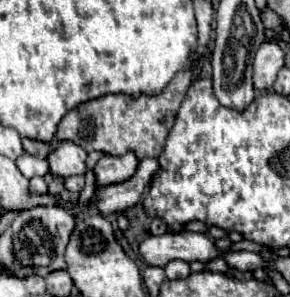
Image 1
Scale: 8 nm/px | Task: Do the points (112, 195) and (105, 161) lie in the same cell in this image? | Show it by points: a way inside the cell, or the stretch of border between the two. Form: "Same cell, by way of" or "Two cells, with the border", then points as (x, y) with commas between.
Two cells, with the border (101, 187), (127, 181), (136, 173), (139, 162)

